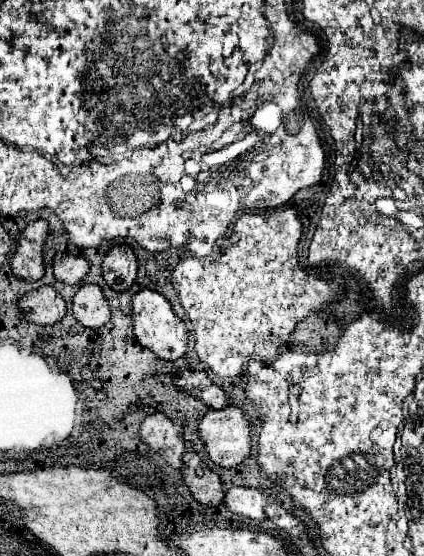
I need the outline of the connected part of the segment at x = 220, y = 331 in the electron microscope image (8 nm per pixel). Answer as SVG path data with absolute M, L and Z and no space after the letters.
M289 207L273 209L267 213L245 213L235 222L233 233L227 237L227 249L215 249L207 257L189 257L175 265L171 279L179 289L181 305L187 311L195 331L195 349L199 357L223 377L241 373L251 359L271 361L277 357L281 345L287 343L287 335L303 321L311 311L321 311L343 293L341 277L319 279L309 275L297 261L297 243L301 237L301 221Z

